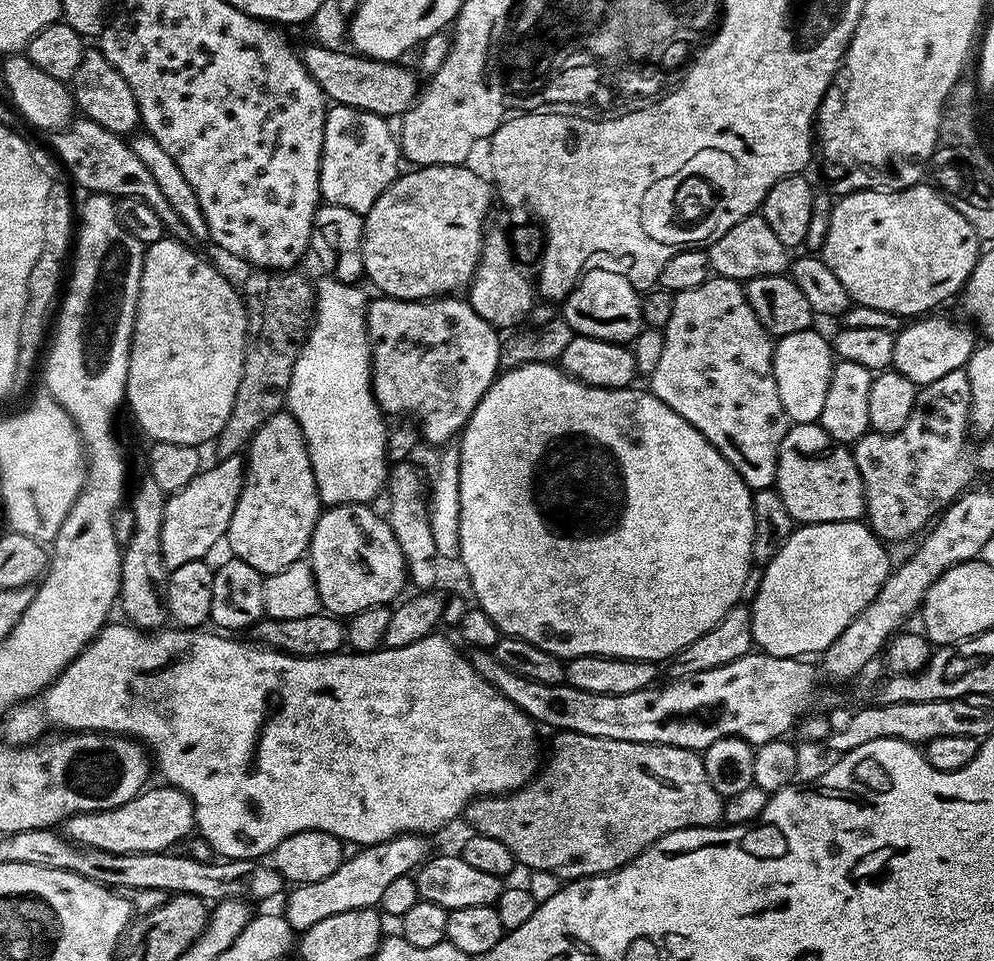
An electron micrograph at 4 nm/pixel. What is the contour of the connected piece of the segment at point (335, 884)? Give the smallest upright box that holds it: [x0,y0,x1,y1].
[282,834,429,934]

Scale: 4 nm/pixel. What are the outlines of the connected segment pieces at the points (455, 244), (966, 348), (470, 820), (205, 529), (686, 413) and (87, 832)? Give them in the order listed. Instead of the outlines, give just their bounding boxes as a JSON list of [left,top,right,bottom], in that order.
[[362,164,494,300],[892,314,978,386],[462,732,725,882],[162,455,246,570],[651,274,790,490],[63,786,196,854]]

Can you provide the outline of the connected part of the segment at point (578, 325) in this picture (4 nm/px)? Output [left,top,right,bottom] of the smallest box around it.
[562,267,644,345]

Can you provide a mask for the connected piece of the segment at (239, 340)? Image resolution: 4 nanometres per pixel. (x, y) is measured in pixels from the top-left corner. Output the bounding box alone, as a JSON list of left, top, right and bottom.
[127,238,248,444]

